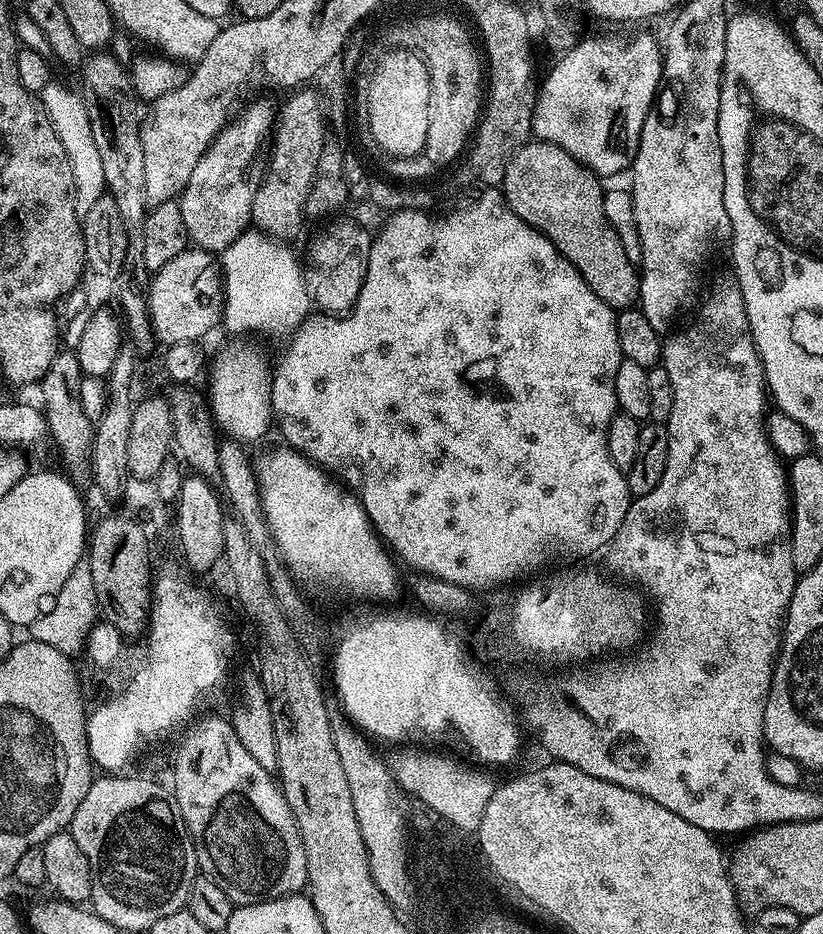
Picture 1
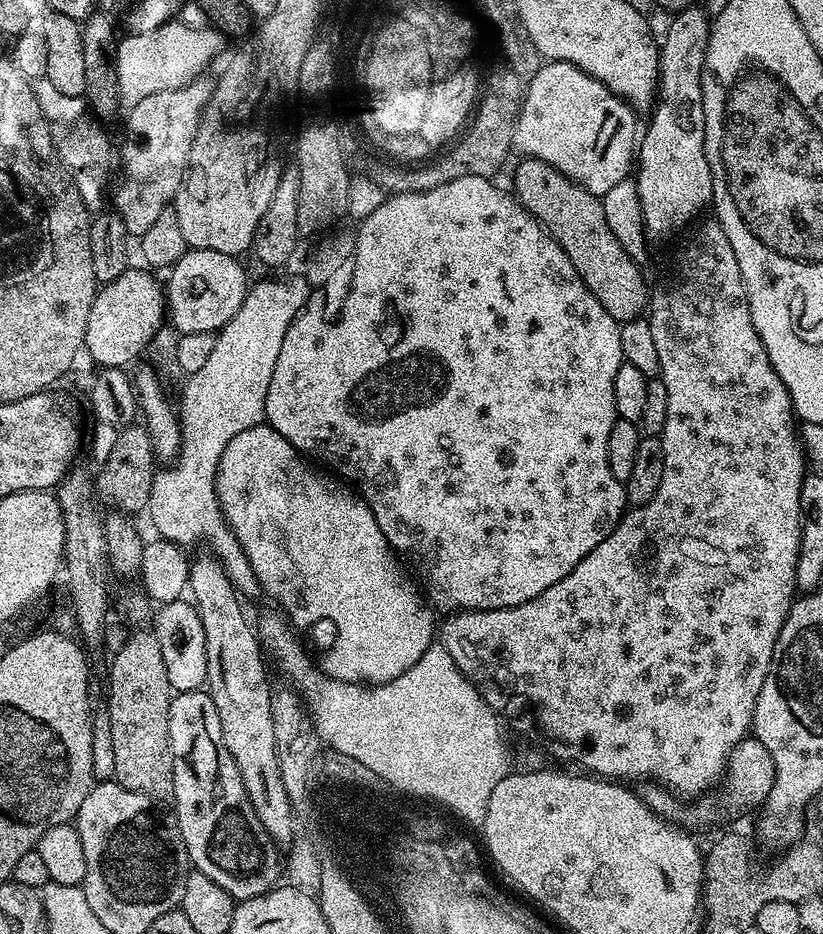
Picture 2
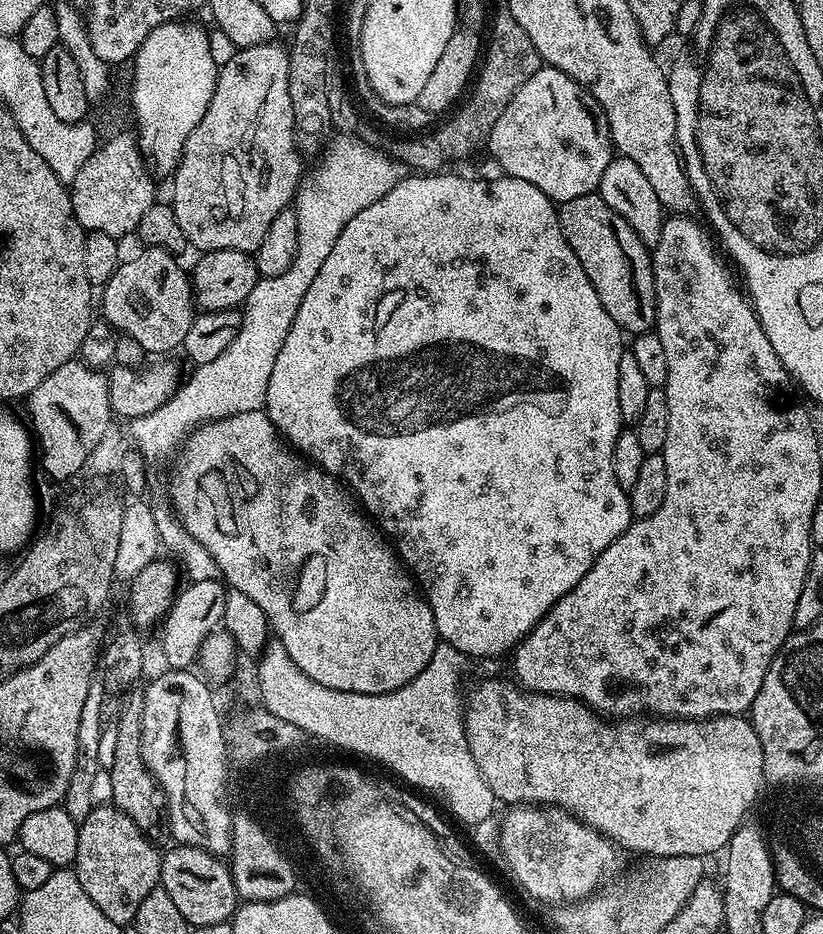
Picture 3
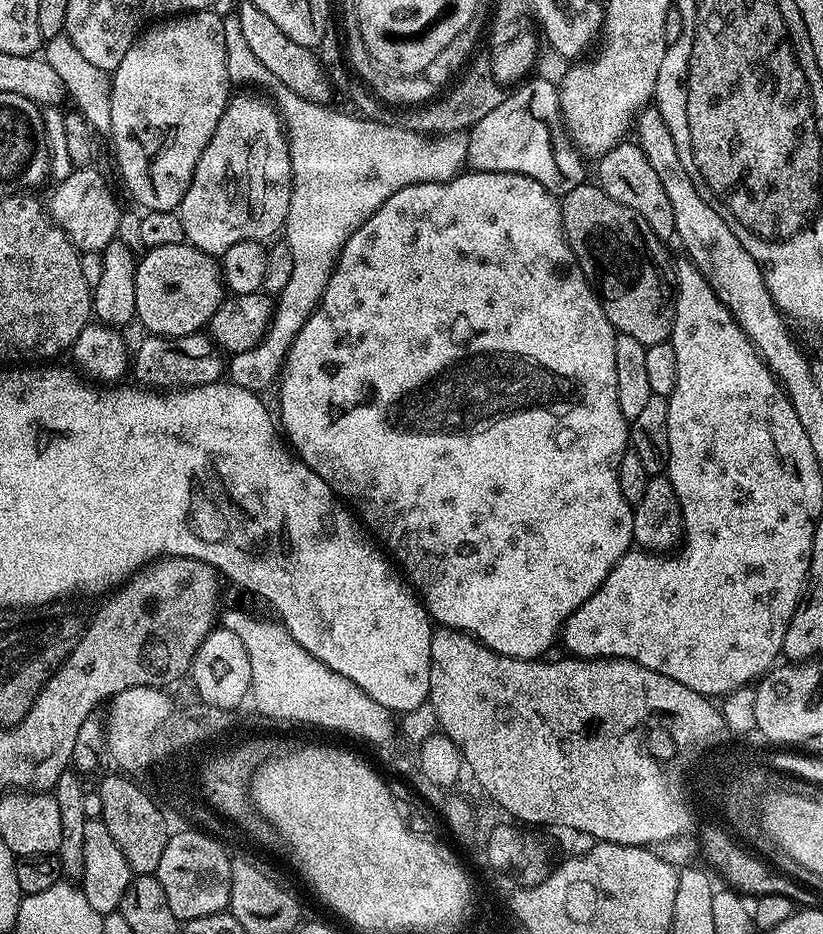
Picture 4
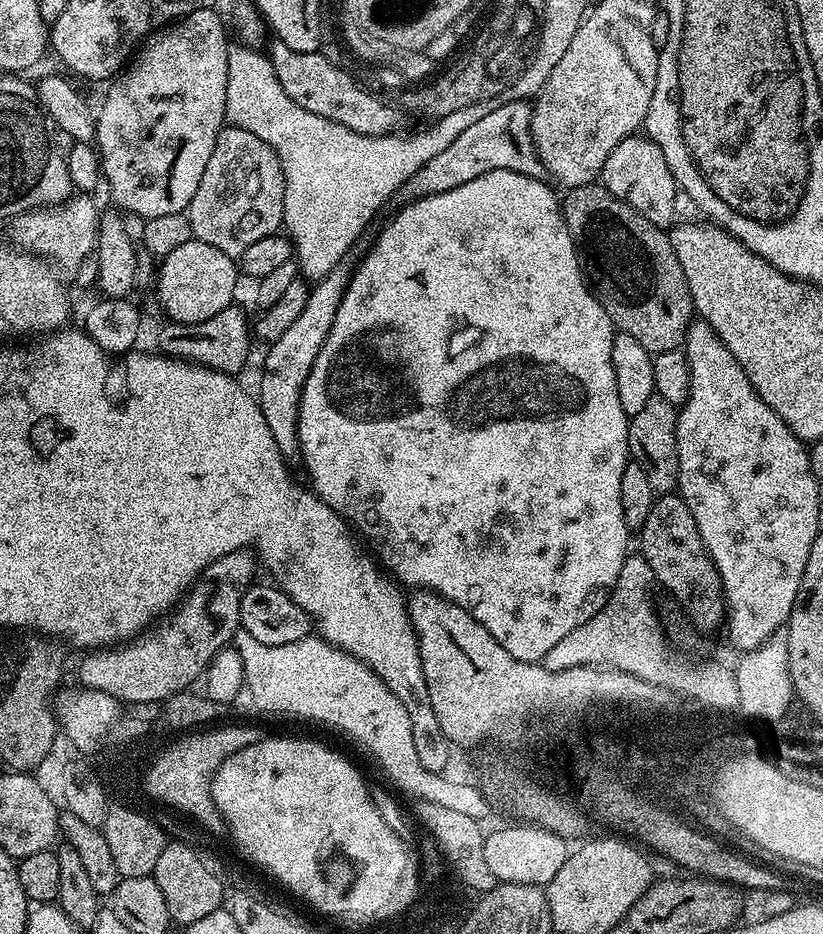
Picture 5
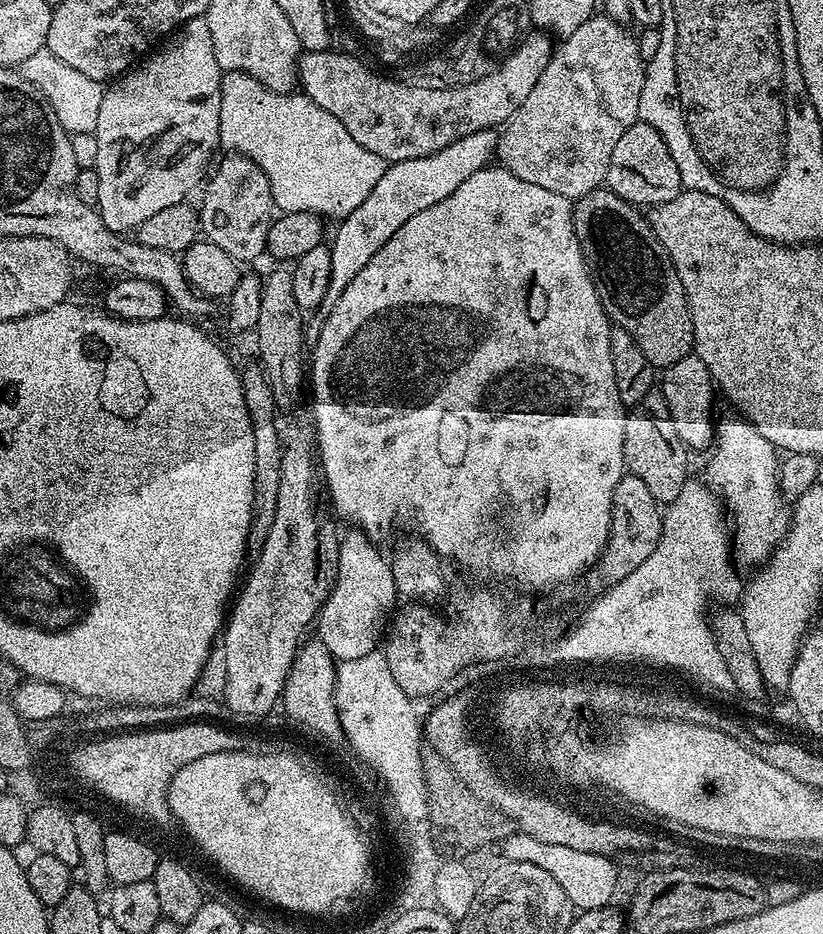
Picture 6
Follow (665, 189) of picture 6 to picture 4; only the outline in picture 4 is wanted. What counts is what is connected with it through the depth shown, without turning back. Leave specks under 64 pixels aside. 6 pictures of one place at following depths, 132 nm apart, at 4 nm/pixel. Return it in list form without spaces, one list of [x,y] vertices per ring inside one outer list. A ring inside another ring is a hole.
[[[635,142],[615,144],[609,152],[603,153],[599,160],[600,169],[596,172],[597,178],[595,177],[599,188],[610,194],[614,202],[622,202],[622,206],[630,206],[634,214],[642,214],[642,218],[646,218],[646,226],[654,230],[659,240],[671,241],[676,234],[674,212],[670,210],[670,202],[666,199],[666,190],[662,190],[658,174],[650,167],[650,162],[646,159],[646,154],[642,154],[640,145]]]

